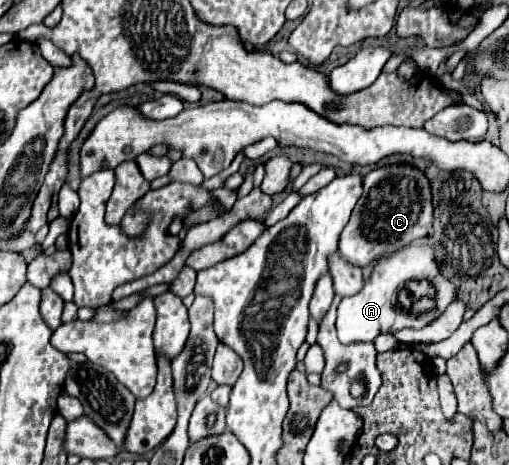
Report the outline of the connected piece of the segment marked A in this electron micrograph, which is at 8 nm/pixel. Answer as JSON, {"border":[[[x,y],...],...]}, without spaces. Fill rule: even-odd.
{"border":[[[408,245],[402,251],[396,251],[394,255],[378,259],[372,271],[372,277],[366,281],[364,289],[358,295],[340,301],[338,319],[336,319],[338,339],[340,343],[348,345],[348,343],[358,343],[358,341],[374,341],[380,333],[396,331],[402,327],[414,327],[414,329],[424,327],[432,323],[432,319],[436,319],[446,309],[448,303],[454,301],[454,293],[456,293],[456,287],[440,275],[438,265],[434,263],[432,249],[420,247],[420,245]],[[422,279],[426,279],[430,287],[434,289],[434,297],[432,297],[434,307],[422,313],[412,313],[410,307],[404,307],[398,301],[398,295],[406,289],[410,281],[422,281]]]}

